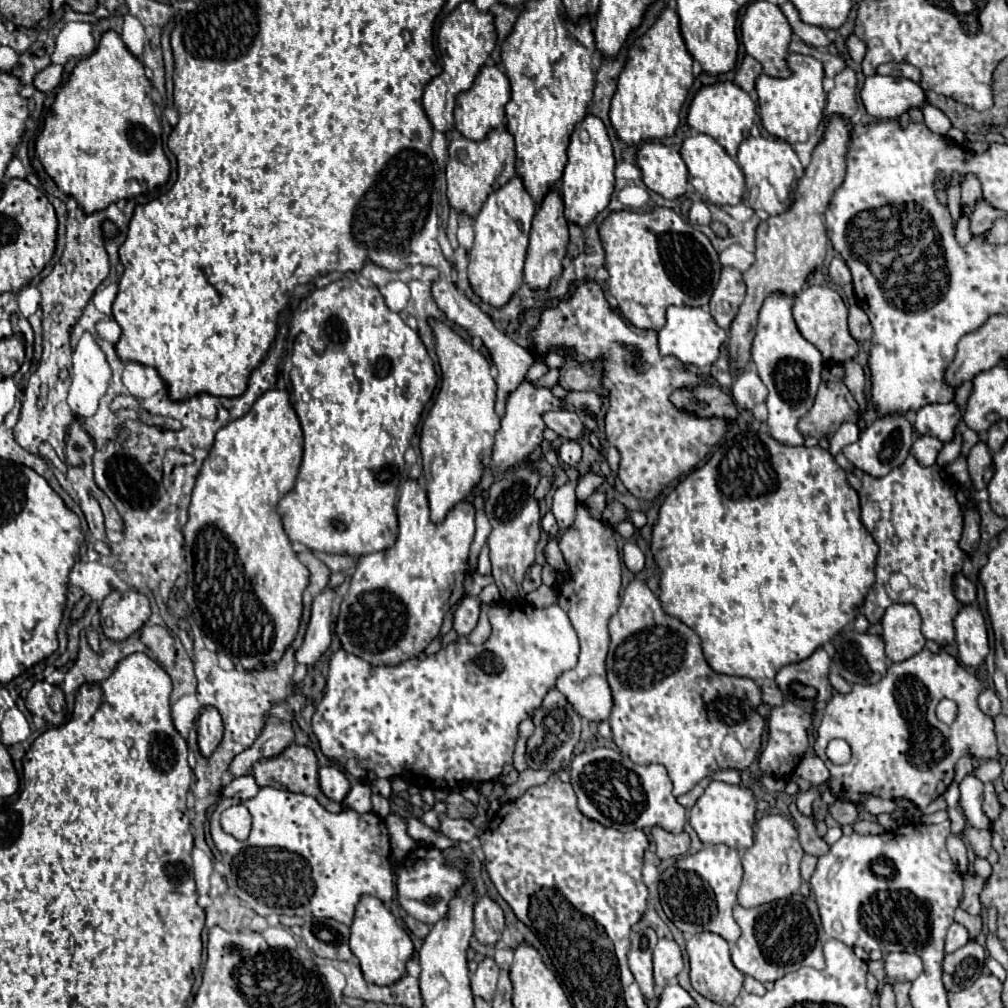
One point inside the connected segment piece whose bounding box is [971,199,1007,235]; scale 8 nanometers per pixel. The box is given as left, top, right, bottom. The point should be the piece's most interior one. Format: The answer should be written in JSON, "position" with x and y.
{"position":[982,219]}

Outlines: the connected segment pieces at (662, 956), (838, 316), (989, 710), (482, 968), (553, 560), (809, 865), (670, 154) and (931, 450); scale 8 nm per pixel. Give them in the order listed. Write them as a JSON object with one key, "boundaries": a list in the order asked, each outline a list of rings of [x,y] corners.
{"boundaries":[[[[659,939],[653,949],[653,969],[655,969],[655,991],[663,993],[667,983],[679,975],[683,969],[681,949],[673,939]]],[[[809,285],[797,297],[793,305],[793,319],[801,335],[813,343],[825,361],[849,361],[857,355],[857,341],[847,329],[847,305],[841,295],[829,285]]],[[[985,689],[979,695],[979,707],[989,717],[995,717],[995,715],[1001,713],[1001,703],[999,703],[999,697],[997,697],[997,693],[993,689]]],[[[483,959],[477,967],[477,971],[471,975],[473,995],[491,1003],[491,999],[495,995],[497,977],[499,977],[499,965],[493,959]]],[[[549,541],[549,543],[547,543],[547,547],[545,547],[545,553],[547,553],[547,563],[555,568],[559,575],[567,573],[567,565],[565,565],[565,559],[563,559],[562,552],[561,549],[559,549],[559,545],[557,545],[557,541]]],[[[805,855],[803,857],[803,861],[801,861],[801,877],[805,881],[811,879],[813,871],[815,871],[815,865],[817,865],[817,857],[813,857],[813,855]]],[[[649,141],[649,143],[645,143],[645,145],[639,149],[639,153],[637,153],[637,163],[639,163],[641,171],[643,171],[643,181],[645,181],[645,185],[647,185],[651,191],[663,195],[665,199],[677,199],[677,197],[681,197],[681,195],[687,191],[689,171],[687,171],[687,165],[685,165],[685,161],[681,159],[681,155],[679,155],[677,149],[667,147],[667,145],[663,145],[663,143],[659,143],[659,141]]],[[[921,435],[917,437],[917,441],[913,443],[911,447],[911,453],[913,457],[919,461],[919,465],[923,467],[931,467],[935,465],[935,459],[937,459],[937,453],[941,451],[943,443],[935,437],[929,437],[929,435]]]]}

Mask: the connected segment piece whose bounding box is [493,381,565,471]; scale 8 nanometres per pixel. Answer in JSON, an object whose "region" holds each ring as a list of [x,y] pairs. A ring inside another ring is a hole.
{"region":[[[523,381],[509,397],[507,401],[507,413],[501,419],[501,429],[495,435],[495,447],[493,447],[493,461],[495,461],[495,471],[507,471],[507,467],[515,467],[515,463],[519,463],[519,459],[525,459],[535,447],[539,447],[543,443],[543,419],[541,415],[545,411],[561,411],[565,409],[561,399],[555,397],[551,393],[549,387],[535,387],[531,381]]]}

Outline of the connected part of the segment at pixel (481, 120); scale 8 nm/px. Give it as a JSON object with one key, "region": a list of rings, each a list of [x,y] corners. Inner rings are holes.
{"region":[[[483,67],[473,83],[473,87],[457,97],[455,105],[455,129],[471,141],[481,141],[491,129],[497,129],[503,125],[505,119],[505,105],[511,97],[509,91],[509,79],[499,67]]]}

